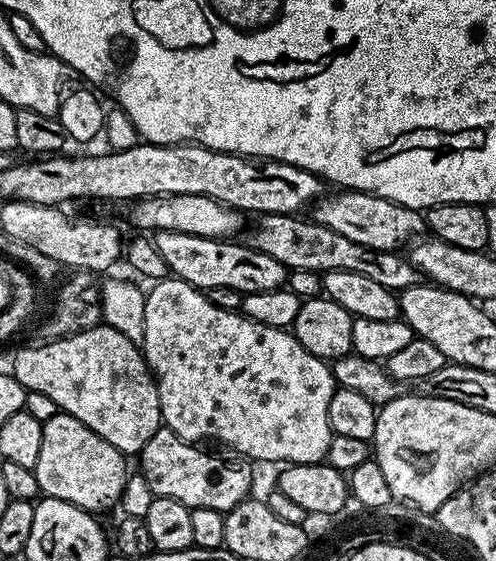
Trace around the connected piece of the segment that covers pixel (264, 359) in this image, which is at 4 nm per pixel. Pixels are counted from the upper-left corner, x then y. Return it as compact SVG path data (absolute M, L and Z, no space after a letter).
M166 277L156 280L150 287L153 288L148 288L145 297L143 354L157 385L157 396L164 426L169 427L180 439L187 439L196 444L205 441L201 439L214 439L215 442L222 443L223 446L230 447L231 450L238 451L239 454L246 455L249 459L258 459L261 463L277 463L276 465L319 463L328 456L329 446L334 436L329 410L331 409L331 397L335 390L335 380L333 368L326 360L307 353L307 349L303 349L303 345L299 345L299 341L288 330L259 325L237 311L219 309L219 305L211 302L204 290L193 287L187 281L176 277Z

